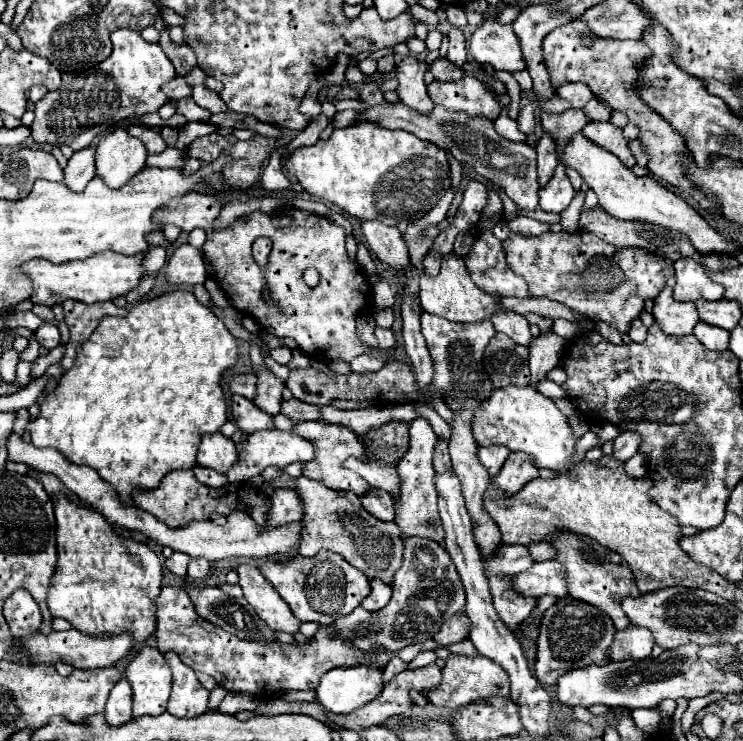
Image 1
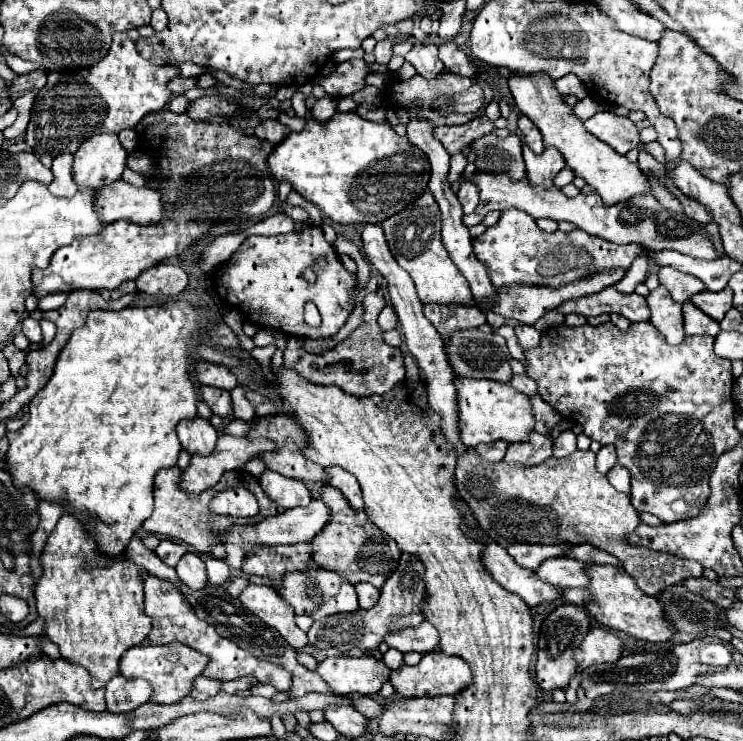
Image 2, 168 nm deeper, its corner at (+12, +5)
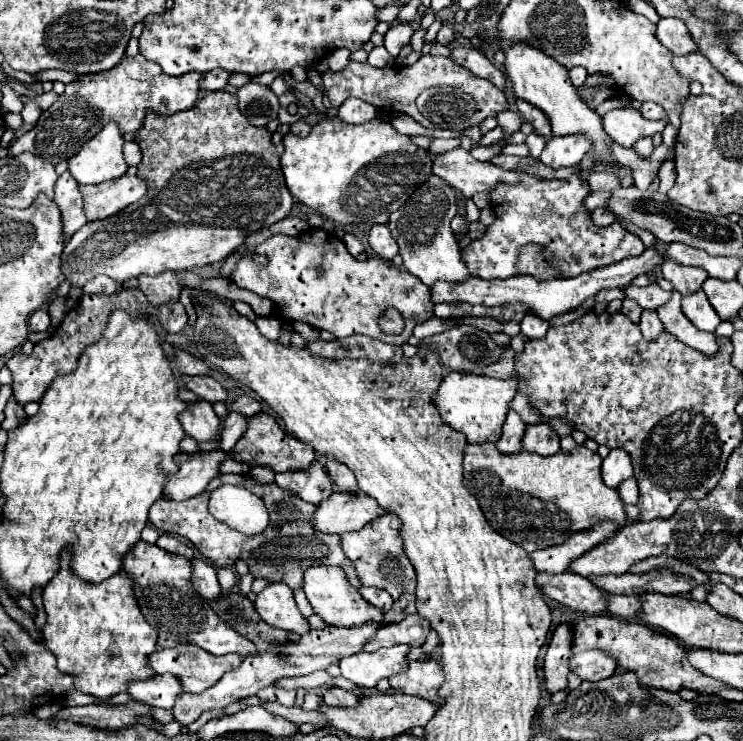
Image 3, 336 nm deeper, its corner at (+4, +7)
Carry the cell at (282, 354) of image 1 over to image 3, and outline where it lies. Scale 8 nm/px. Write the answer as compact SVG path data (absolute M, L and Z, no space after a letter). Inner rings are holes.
M270 315L270 317L258 317L256 319L256 327L258 331L270 339L270 341L276 341L280 337L280 319L276 315Z

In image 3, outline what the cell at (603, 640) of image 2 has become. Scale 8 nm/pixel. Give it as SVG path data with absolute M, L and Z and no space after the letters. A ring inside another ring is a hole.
M588 649L584 653L572 655L570 659L570 669L584 681L600 681L612 677L616 667L616 661L612 661L612 657L608 657L608 653L602 649Z

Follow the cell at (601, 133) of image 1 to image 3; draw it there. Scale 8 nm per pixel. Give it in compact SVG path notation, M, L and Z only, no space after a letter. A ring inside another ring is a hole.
M626 107L626 109L614 109L608 111L602 117L604 131L622 147L632 147L642 137L652 137L654 133L660 133L666 123L664 121L648 121L640 115L640 111Z

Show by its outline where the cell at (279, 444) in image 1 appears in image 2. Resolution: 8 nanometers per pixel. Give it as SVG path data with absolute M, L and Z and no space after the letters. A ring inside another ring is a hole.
M220 435L218 445L210 455L192 455L190 465L180 473L178 487L186 493L202 493L212 487L226 471L242 469L246 461L268 449L272 449L268 439L248 441L246 437Z

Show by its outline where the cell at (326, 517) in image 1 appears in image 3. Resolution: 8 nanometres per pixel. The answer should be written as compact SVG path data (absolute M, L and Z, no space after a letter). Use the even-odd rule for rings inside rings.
M384 513L382 517L376 517L376 521L370 521L368 525L364 525L360 531L340 535L342 551L354 563L360 583L366 587L384 589L394 599L398 599L402 593L414 593L416 589L416 573L402 549L398 527L400 527L400 519L394 513Z

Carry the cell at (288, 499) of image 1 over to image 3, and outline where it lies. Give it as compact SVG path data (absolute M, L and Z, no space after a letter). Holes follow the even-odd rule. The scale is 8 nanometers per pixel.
M314 461L306 471L286 471L286 473L276 473L274 477L276 485L280 489L292 491L296 497L318 505L320 501L328 499L332 495L332 481L328 473L324 471L322 463Z

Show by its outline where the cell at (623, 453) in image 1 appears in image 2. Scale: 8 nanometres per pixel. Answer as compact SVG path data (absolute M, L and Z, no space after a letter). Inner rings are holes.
M604 445L604 447L596 453L596 469L598 469L602 475L606 475L616 463L618 463L618 461L616 461L616 449L614 449L614 447Z

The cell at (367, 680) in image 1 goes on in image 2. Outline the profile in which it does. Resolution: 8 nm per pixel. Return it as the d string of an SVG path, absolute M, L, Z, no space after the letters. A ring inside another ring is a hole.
M330 657L318 665L318 675L334 693L376 695L388 681L390 669L378 657Z

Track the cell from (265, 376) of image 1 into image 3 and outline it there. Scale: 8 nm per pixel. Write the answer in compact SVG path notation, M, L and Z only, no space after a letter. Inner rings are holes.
M228 413L220 431L220 449L224 451L232 449L246 429L248 429L248 419L244 419L240 413Z

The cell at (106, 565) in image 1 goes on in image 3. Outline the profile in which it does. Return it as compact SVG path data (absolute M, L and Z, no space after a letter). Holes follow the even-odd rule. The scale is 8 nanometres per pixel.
M68 545L60 553L60 571L44 587L44 593L42 593L44 611L48 615L48 621L42 627L44 643L52 653L56 653L58 669L64 673L76 675L78 691L94 695L98 699L108 699L112 695L126 691L124 687L128 681L148 679L154 675L154 671L148 667L148 655L156 651L158 631L144 619L144 615L140 613L140 607L136 605L132 575L118 571L116 575L104 579L102 583L86 583L78 575L74 575L70 561L72 561L72 549Z

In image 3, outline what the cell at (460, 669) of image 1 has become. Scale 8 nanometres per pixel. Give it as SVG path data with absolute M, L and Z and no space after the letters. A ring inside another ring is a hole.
M436 659L410 661L410 667L406 673L392 675L388 681L392 689L398 693L424 697L438 705L444 703L444 699L438 695L440 687L444 685L444 671Z

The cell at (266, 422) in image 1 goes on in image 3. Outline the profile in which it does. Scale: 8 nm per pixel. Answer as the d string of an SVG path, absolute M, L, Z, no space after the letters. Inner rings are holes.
M184 377L184 383L190 391L194 391L198 397L210 401L210 403L226 403L228 391L212 377Z

